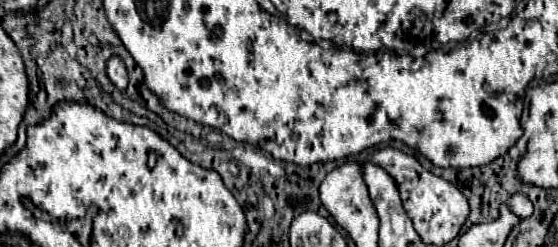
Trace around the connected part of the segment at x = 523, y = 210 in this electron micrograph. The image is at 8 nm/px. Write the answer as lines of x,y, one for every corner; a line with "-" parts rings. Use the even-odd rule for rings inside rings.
516,193
516,195
512,195
512,197
510,197
508,207
510,207
510,211
512,211
516,217
520,217
520,219
530,217
530,215
532,215
532,211
534,211
532,201
530,201
526,195
520,195
520,193

